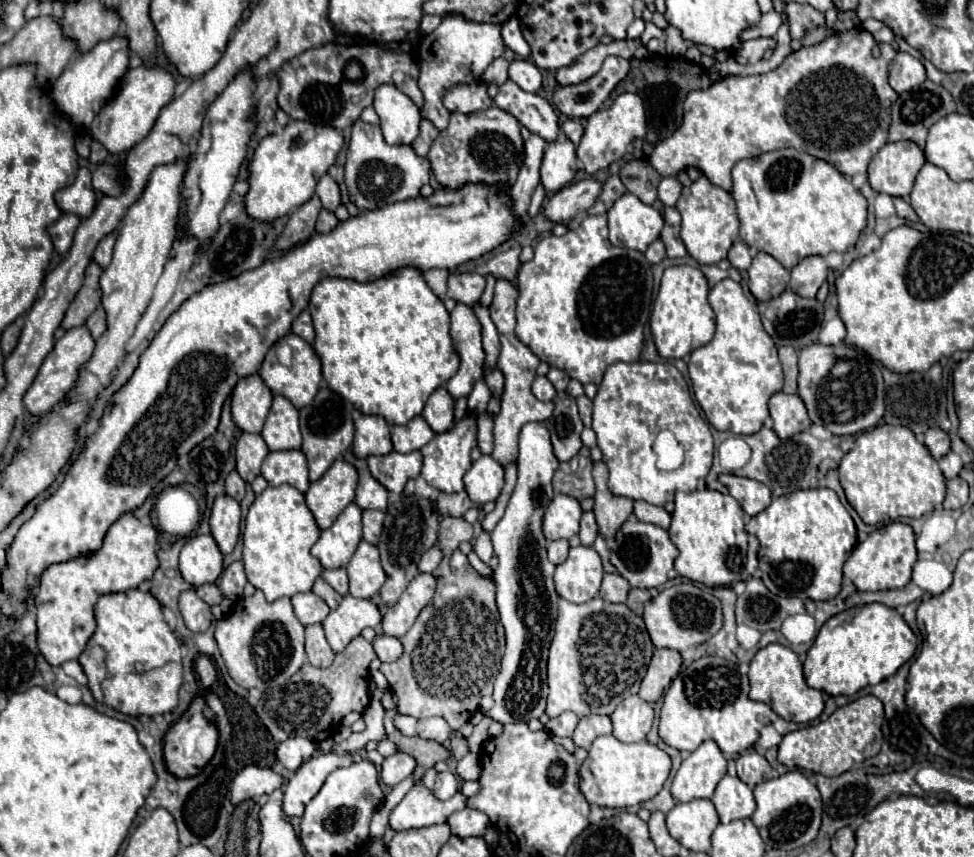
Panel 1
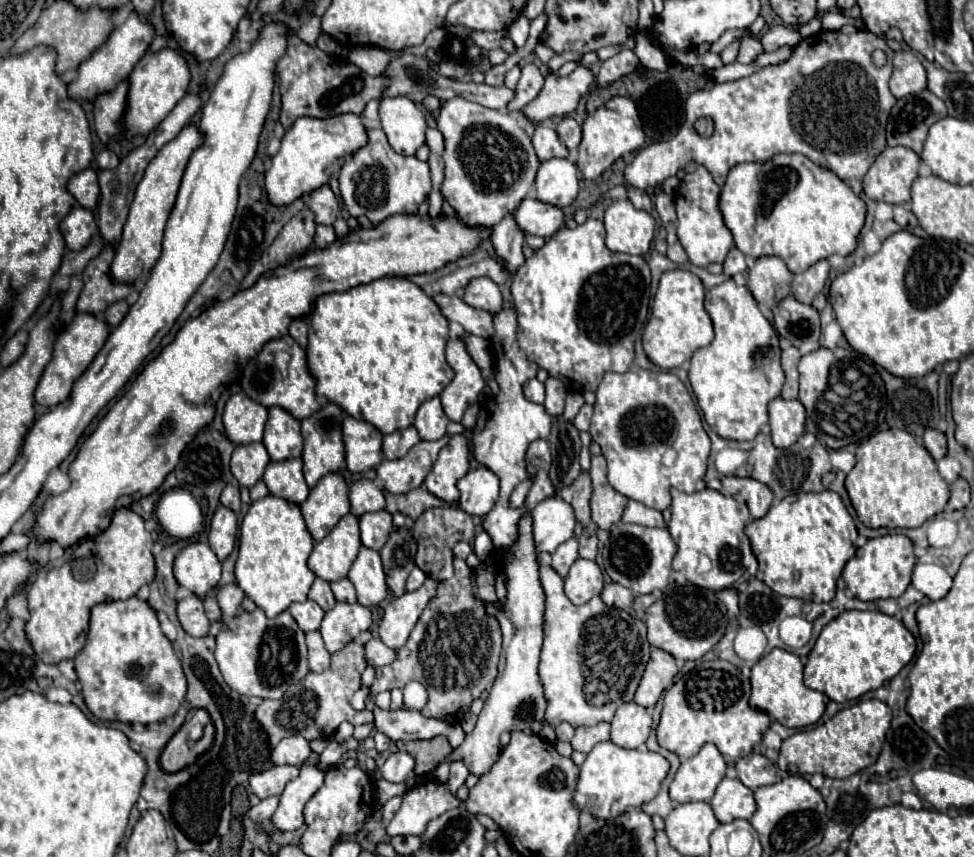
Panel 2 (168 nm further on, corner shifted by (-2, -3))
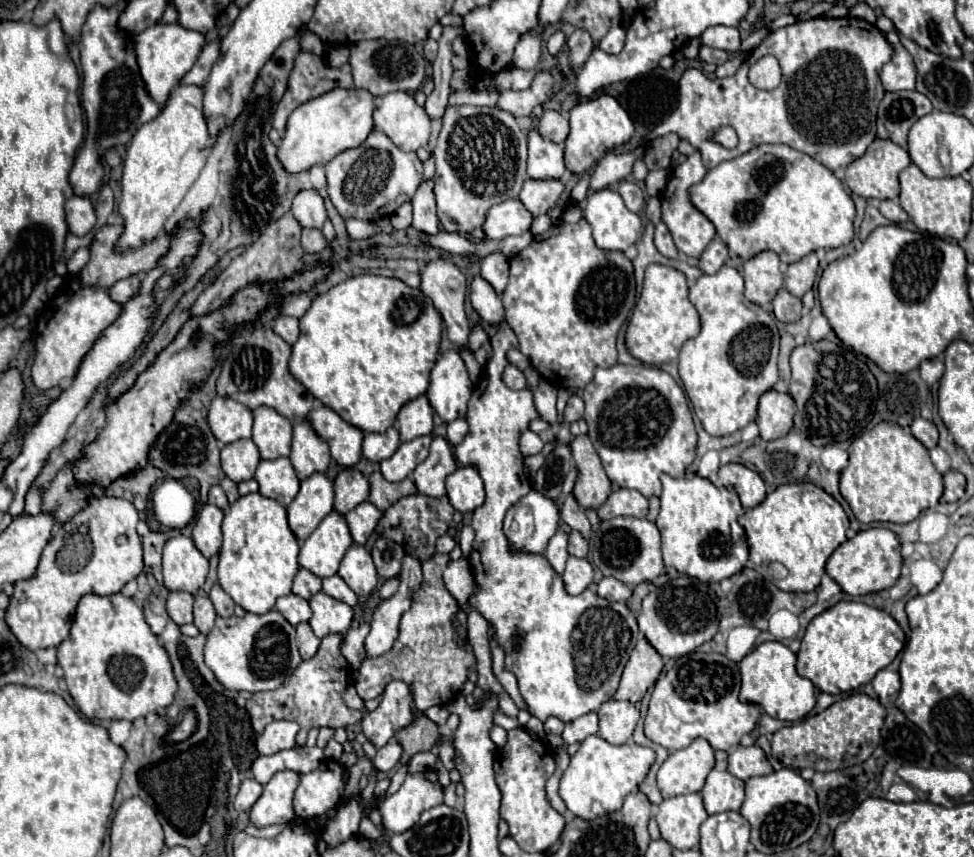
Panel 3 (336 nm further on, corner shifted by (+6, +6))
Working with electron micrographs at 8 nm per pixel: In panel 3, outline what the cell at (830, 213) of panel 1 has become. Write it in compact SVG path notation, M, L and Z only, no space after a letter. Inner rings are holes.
M786 144L758 146L746 156L720 162L716 168L708 170L702 182L690 188L690 200L714 224L726 246L742 260L748 260L762 250L772 250L780 256L782 264L792 264L818 248L828 250L844 246L854 236L852 222L856 208L850 194L842 188L842 182L818 160Z

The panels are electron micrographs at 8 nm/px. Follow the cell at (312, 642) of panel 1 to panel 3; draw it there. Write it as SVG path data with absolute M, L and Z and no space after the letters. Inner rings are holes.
M306 622L298 624L296 630L298 630L298 636L296 638L298 638L298 646L300 646L300 656L304 660L310 660L318 652L320 640L316 638L316 634L310 630L310 626Z

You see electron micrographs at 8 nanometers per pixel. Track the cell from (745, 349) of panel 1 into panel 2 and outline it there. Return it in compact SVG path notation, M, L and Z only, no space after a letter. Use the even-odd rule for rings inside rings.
M732 279L712 287L706 291L704 303L712 323L714 323L714 341L702 349L698 349L690 359L688 379L692 383L692 391L696 401L704 413L706 423L714 433L724 439L734 441L752 441L764 423L768 423L768 403L780 395L784 385L784 371L780 367L780 343L770 321L760 313L758 303L754 301L748 287L736 285Z

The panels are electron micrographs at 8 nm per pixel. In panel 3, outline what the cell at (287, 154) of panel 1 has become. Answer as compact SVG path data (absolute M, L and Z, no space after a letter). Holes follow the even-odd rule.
M336 88L320 98L314 98L302 106L298 106L286 124L286 132L280 140L276 158L282 162L288 174L306 172L312 166L328 164L336 154L360 146L370 130L374 128L372 122L374 112L374 98L366 90L344 90Z

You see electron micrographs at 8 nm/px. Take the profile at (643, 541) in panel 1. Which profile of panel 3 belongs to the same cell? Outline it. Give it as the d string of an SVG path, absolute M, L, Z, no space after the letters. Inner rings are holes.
M616 516L604 520L600 524L600 562L596 566L604 576L618 578L626 586L636 586L642 582L650 582L658 578L664 570L662 554L660 554L660 532L654 522L646 518L630 518L630 516Z

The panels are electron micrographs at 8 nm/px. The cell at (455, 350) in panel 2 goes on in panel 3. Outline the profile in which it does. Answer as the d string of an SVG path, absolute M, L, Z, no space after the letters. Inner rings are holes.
M448 350L438 356L426 396L434 412L444 422L466 416L466 404L472 396L472 382L468 378L468 370L460 352Z

